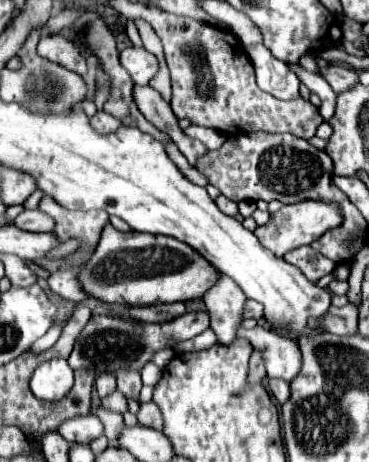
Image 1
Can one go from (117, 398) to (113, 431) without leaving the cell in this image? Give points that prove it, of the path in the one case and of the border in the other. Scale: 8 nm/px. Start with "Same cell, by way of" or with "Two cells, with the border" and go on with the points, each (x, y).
Two cells, with the border (102, 406), (106, 410), (109, 410), (110, 412), (120, 413), (121, 415), (123, 415)

